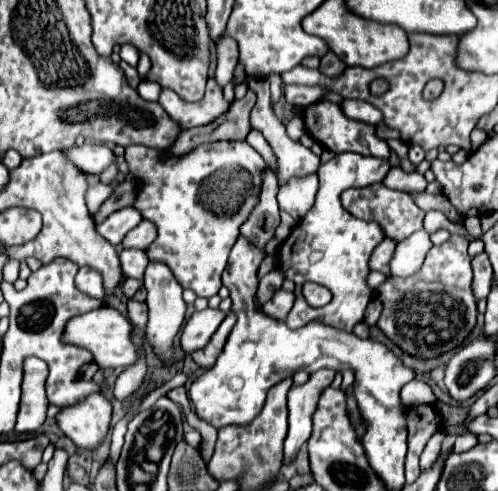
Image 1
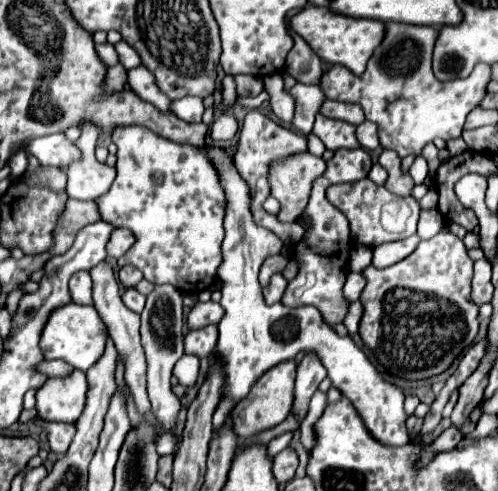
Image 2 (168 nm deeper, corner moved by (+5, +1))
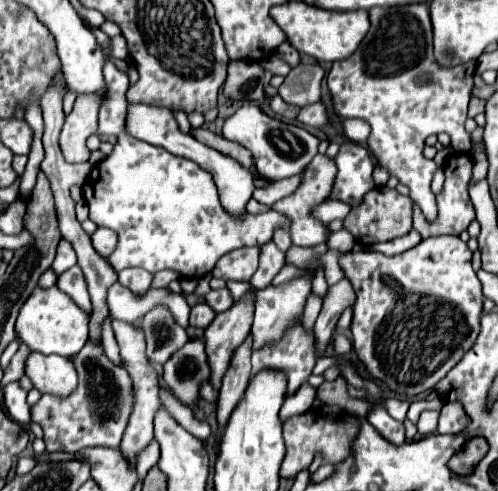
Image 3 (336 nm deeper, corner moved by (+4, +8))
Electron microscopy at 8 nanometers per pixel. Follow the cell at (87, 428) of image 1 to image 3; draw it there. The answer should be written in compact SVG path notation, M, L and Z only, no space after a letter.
M31 352L25 360L25 374L43 394L65 398L77 388L77 372L73 362L57 354L45 356L41 352Z

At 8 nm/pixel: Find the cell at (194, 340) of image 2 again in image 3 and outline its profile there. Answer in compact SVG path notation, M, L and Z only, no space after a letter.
M199 302L191 308L191 318L189 318L189 324L191 326L199 326L199 328L207 328L215 318L215 312L213 308L209 308L209 304L205 302Z

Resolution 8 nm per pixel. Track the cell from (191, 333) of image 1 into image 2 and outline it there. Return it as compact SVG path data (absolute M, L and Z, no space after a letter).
M198 303L194 305L194 309L188 313L188 319L186 319L186 325L188 329L200 329L200 327L206 327L210 323L216 323L220 321L224 315L224 309L220 307L220 303Z

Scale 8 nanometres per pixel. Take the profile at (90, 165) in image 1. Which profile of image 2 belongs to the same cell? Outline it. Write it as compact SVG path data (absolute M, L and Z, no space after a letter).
M62 133L32 139L32 143L26 147L26 153L32 153L42 165L60 169L80 159L80 149L76 147L76 143L66 139L66 135Z

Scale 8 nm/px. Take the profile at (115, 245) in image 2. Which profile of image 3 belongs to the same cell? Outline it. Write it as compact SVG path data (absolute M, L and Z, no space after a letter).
M97 228L97 230L91 234L91 244L93 244L93 248L95 248L103 258L107 258L107 256L113 252L115 244L117 244L117 236L115 236L115 232L109 230L109 228Z

